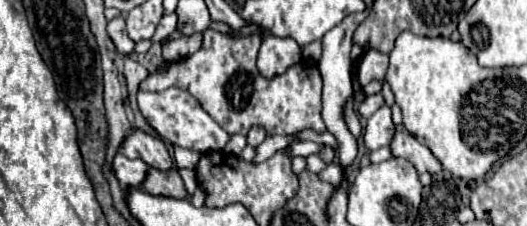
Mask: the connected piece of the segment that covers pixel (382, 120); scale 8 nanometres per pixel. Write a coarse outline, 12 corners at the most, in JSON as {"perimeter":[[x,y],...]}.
{"perimeter":[[382,105],[366,123],[364,143],[376,151],[394,135],[392,113]]}

